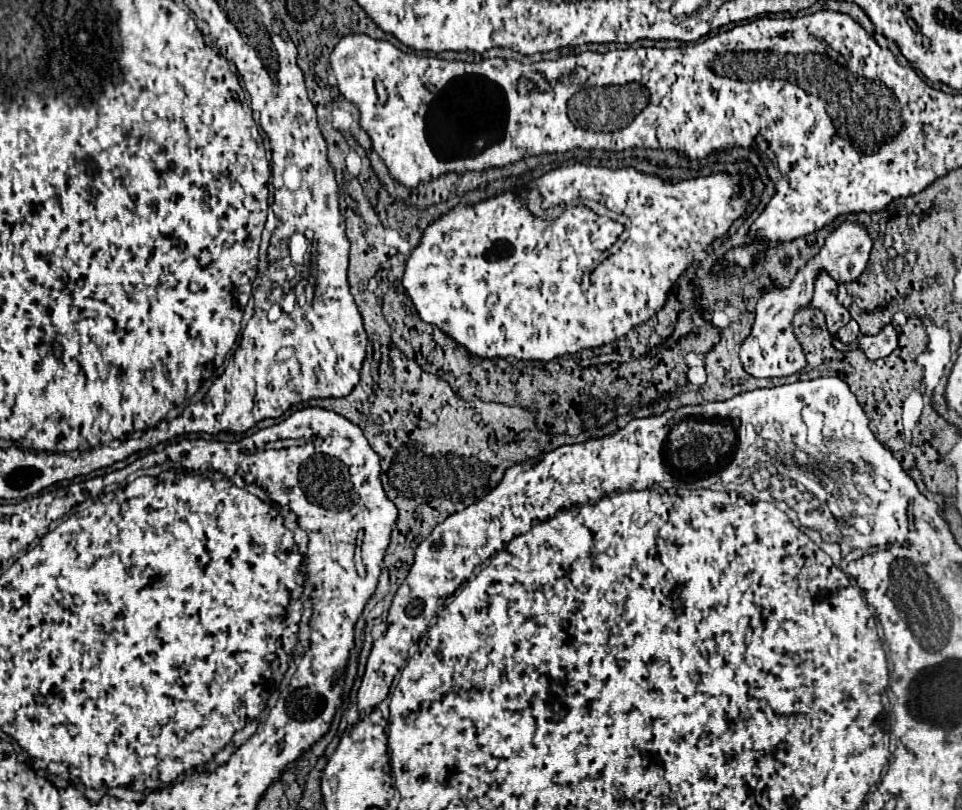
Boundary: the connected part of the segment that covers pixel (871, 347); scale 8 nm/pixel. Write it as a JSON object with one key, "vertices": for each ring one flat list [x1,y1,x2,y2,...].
{"vertices":[[886,324,876,336,860,336,854,346,840,344,838,340,834,340,834,346,836,346,836,350,850,350,850,348,858,346,866,352,866,356,870,360,878,360,878,358,890,356,898,348,898,332,892,324]]}

